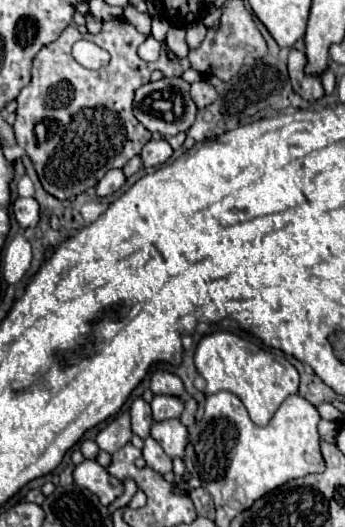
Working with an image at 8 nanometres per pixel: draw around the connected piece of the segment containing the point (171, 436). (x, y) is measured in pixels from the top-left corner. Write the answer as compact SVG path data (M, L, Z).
M165 420L161 424L151 426L151 436L161 444L167 456L171 458L183 458L185 446L189 442L189 432L181 424L181 420Z

